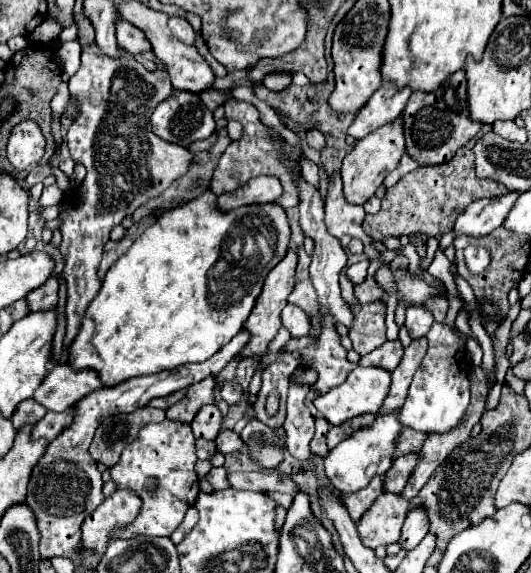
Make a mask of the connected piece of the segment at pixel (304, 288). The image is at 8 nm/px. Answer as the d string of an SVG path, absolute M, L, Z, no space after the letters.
M304 279L304 281L296 283L294 291L288 297L288 303L304 309L308 315L316 315L318 313L318 301L316 301L316 293L314 293L312 281Z

